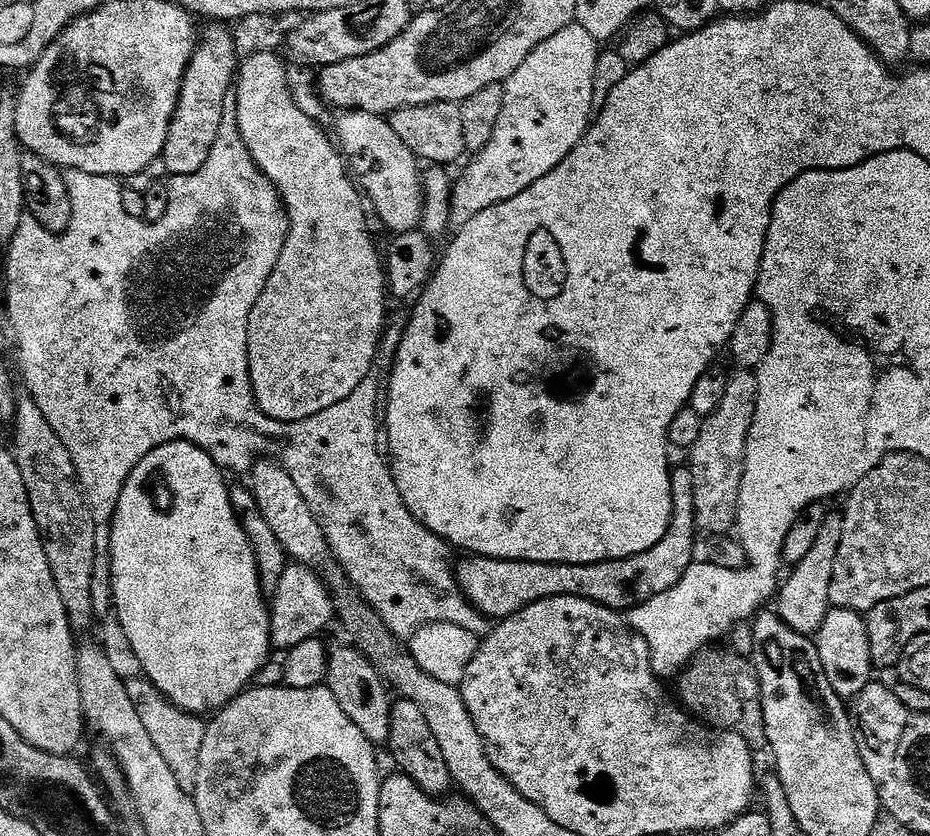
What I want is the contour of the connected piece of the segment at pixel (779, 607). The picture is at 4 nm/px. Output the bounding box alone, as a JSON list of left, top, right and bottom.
[774,514,842,637]

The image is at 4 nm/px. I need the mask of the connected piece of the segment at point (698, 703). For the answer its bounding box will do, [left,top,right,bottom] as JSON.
[677,642,767,752]

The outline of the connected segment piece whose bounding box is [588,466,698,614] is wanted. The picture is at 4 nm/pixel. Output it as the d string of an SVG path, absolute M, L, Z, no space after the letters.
M673 467L672 518L668 533L650 550L621 560L607 560L601 564L588 564L588 600L610 608L614 612L627 613L628 609L662 594L672 584L677 584L692 563L692 551L698 539L698 517L692 505L692 476L687 467Z

